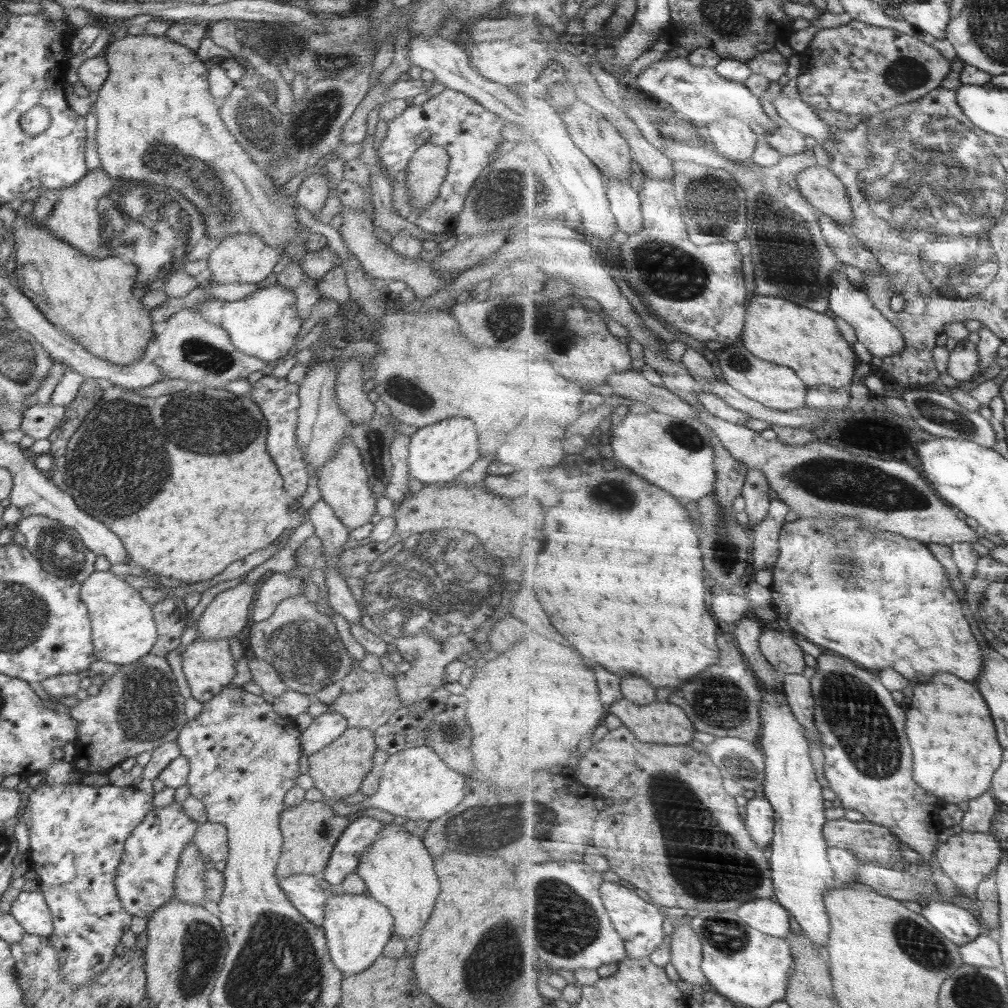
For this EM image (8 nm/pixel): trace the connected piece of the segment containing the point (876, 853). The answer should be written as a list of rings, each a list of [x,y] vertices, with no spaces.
[[[844,817],[842,820],[829,821],[825,825],[825,837],[829,841],[829,846],[837,846],[853,852],[864,863],[880,863],[882,866],[891,869],[910,870],[912,863],[903,855],[901,851],[902,842],[898,835],[890,827],[876,824],[869,821],[853,822]]]

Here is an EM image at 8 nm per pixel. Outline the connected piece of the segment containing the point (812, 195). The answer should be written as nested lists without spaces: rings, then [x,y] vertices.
[[[828,167],[806,168],[797,178],[802,193],[814,207],[833,216],[848,230],[853,223],[853,198],[844,181]]]

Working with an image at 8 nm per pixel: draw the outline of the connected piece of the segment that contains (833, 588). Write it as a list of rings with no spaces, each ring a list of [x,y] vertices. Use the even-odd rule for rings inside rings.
[[[848,517],[842,522],[838,522],[838,524],[836,521],[829,521],[828,519],[798,518],[793,522],[787,522],[781,532],[781,555],[774,566],[774,579],[769,587],[773,594],[773,603],[770,606],[780,619],[788,622],[796,634],[800,633],[815,645],[844,655],[857,664],[864,664],[865,669],[886,670],[886,668],[894,666],[896,670],[904,672],[906,678],[920,678],[920,682],[930,682],[938,672],[952,672],[952,674],[962,676],[968,682],[976,680],[976,684],[978,684],[979,679],[985,674],[986,670],[985,652],[983,652],[978,638],[974,636],[970,620],[966,620],[968,616],[964,612],[964,604],[962,604],[959,594],[956,594],[952,589],[952,582],[950,582],[948,574],[946,574],[946,569],[948,569],[946,565],[938,560],[933,549],[925,542],[888,531],[874,532],[871,528],[862,526],[858,519],[849,519]],[[834,526],[838,526],[838,534],[832,530]]]

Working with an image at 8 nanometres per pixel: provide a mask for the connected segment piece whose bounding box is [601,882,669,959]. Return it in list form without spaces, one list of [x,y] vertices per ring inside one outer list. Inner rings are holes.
[[[606,882],[604,886],[601,886],[601,892],[602,899],[614,921],[615,927],[625,937],[630,957],[633,959],[650,957],[662,943],[669,940],[666,930],[664,930],[666,918],[669,918],[666,916],[666,907],[660,909],[658,903],[654,905],[654,903],[646,902],[644,898],[640,898],[634,888],[626,888],[626,886],[618,883],[614,884],[614,882]]]

